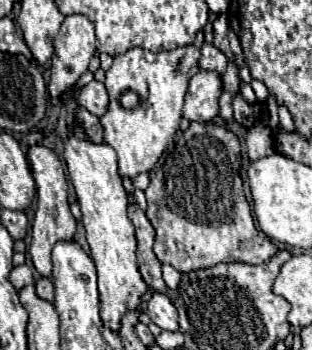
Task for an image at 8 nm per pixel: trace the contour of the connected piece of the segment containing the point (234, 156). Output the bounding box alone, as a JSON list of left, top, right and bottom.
[147,123,277,273]

